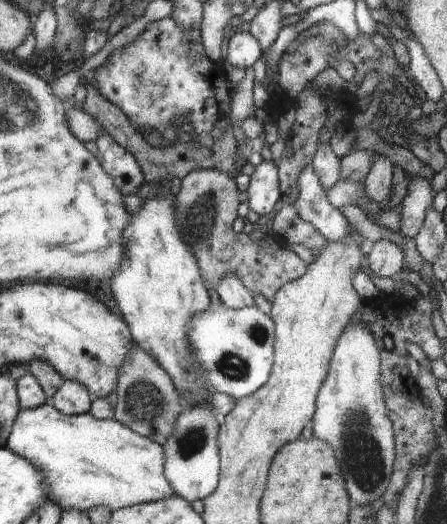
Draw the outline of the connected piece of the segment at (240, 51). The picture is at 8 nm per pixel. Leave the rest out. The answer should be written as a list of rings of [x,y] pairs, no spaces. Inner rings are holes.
[[[236,32],[229,39],[227,43],[227,57],[226,60],[240,67],[247,69],[262,57],[262,47],[256,37],[253,37],[251,32]]]

